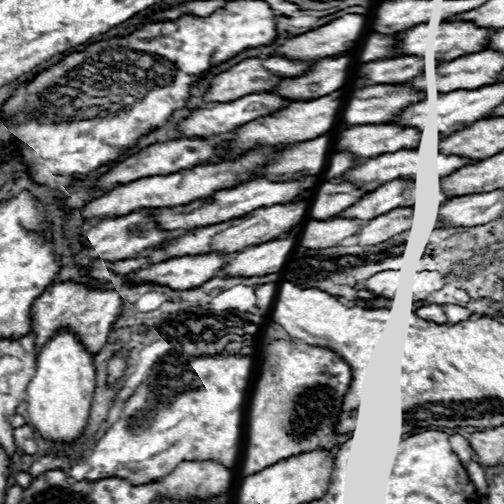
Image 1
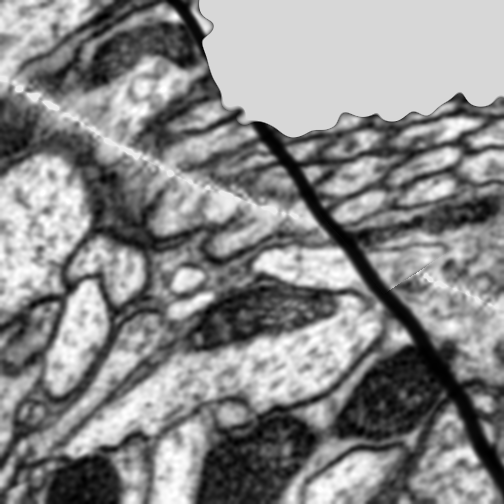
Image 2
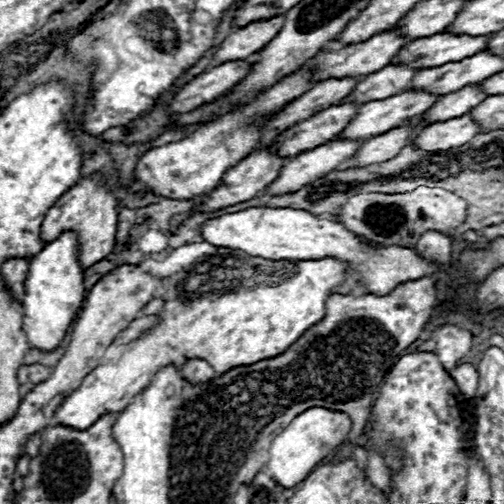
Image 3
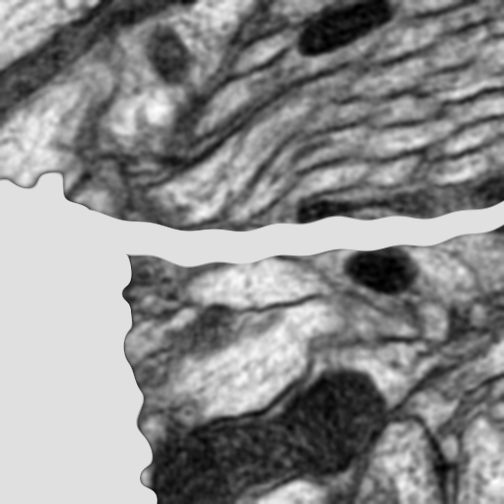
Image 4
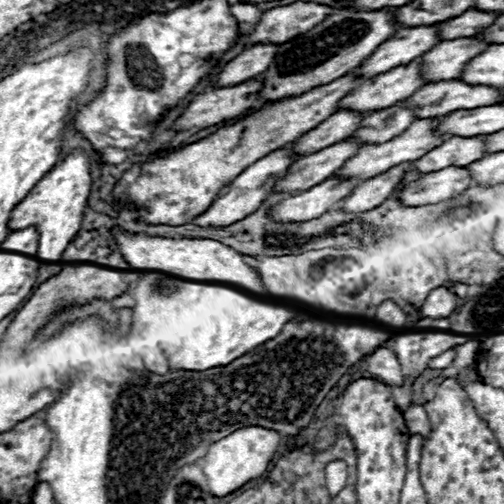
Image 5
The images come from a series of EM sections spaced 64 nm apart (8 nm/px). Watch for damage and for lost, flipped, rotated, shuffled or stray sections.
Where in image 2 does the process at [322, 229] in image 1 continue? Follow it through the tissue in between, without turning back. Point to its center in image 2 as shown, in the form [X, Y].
[348, 212]

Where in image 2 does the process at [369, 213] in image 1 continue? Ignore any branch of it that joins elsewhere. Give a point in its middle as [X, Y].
[444, 158]

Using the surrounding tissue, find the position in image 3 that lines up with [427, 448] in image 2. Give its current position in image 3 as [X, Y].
[375, 416]

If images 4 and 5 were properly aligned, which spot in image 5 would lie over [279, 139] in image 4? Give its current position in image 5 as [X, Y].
[242, 160]

